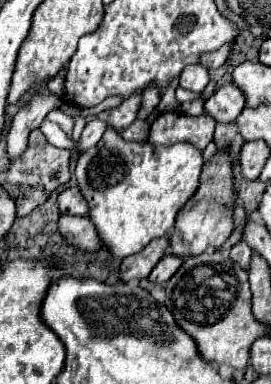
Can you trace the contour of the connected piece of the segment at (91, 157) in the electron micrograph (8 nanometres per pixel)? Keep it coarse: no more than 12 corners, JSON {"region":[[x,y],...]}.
{"region":[[109,128],[74,175],[112,257],[170,231],[196,147]]}

